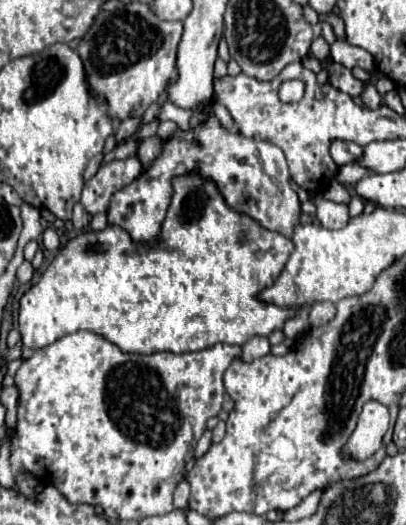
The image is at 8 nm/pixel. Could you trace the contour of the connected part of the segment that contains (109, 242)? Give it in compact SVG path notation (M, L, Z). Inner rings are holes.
M198 175L176 177L174 197L158 245L150 247L148 243L134 243L124 229L108 225L102 231L82 233L60 249L42 279L20 299L18 329L22 343L40 349L64 335L86 329L106 337L124 353L148 355L156 351L200 351L214 343L244 345L254 335L268 337L300 313L300 307L266 305L258 297L260 291L278 279L292 251L292 239L260 227L248 215L232 211L212 181Z

